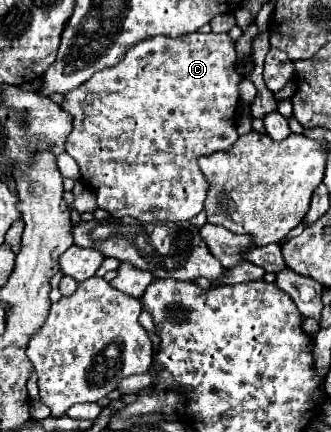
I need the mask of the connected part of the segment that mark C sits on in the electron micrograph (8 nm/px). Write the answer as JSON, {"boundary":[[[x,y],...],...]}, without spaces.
{"boundary":[[[190,33],[190,35],[182,35],[182,37],[152,37],[146,39],[138,45],[134,45],[132,49],[128,49],[126,57],[114,65],[112,69],[102,69],[98,73],[94,73],[94,77],[90,81],[86,81],[86,85],[80,85],[78,89],[66,93],[62,109],[68,111],[74,117],[74,129],[68,135],[66,141],[66,153],[70,153],[74,157],[74,161],[80,167],[80,175],[84,179],[86,185],[92,187],[92,191],[96,193],[96,201],[98,207],[108,211],[112,217],[120,219],[124,215],[130,215],[138,221],[190,221],[194,215],[198,215],[204,209],[204,197],[206,197],[206,189],[208,183],[202,175],[202,171],[198,169],[198,157],[200,155],[210,155],[214,151],[224,151],[230,149],[230,145],[238,139],[236,133],[236,109],[238,109],[238,101],[240,101],[240,91],[238,91],[238,83],[242,81],[242,75],[236,73],[236,65],[238,65],[238,57],[236,57],[236,49],[234,49],[234,41],[230,39],[228,33]]]}

